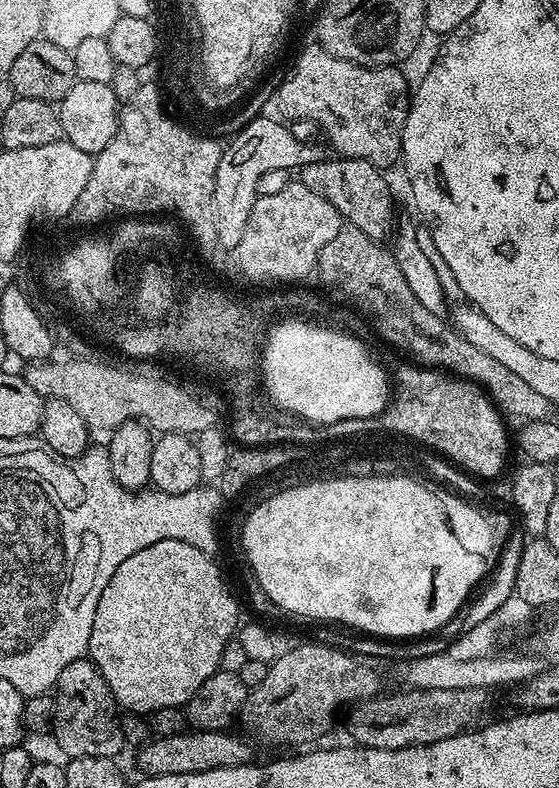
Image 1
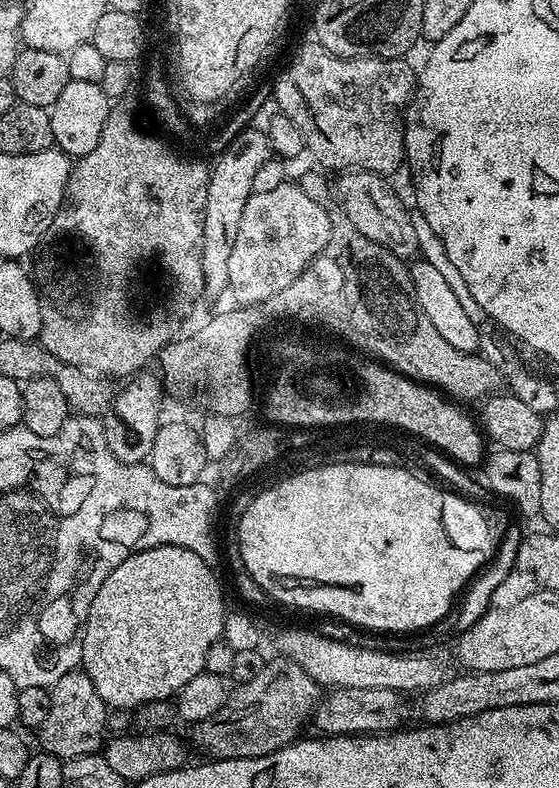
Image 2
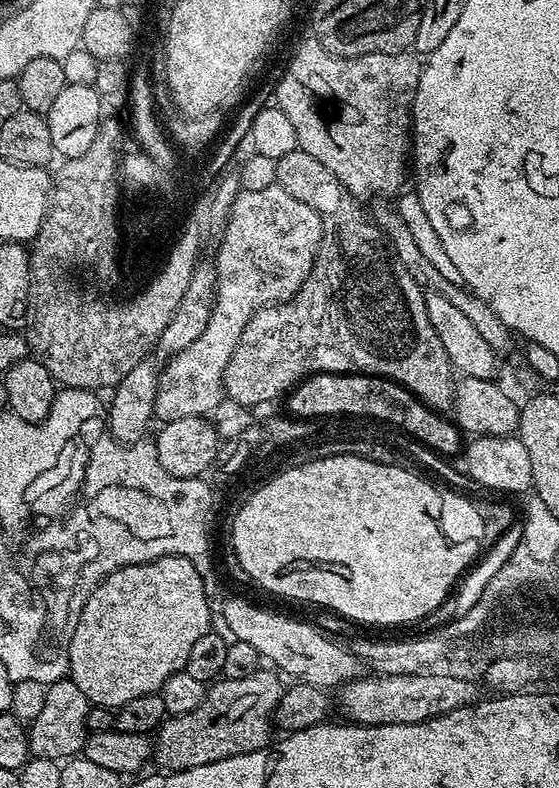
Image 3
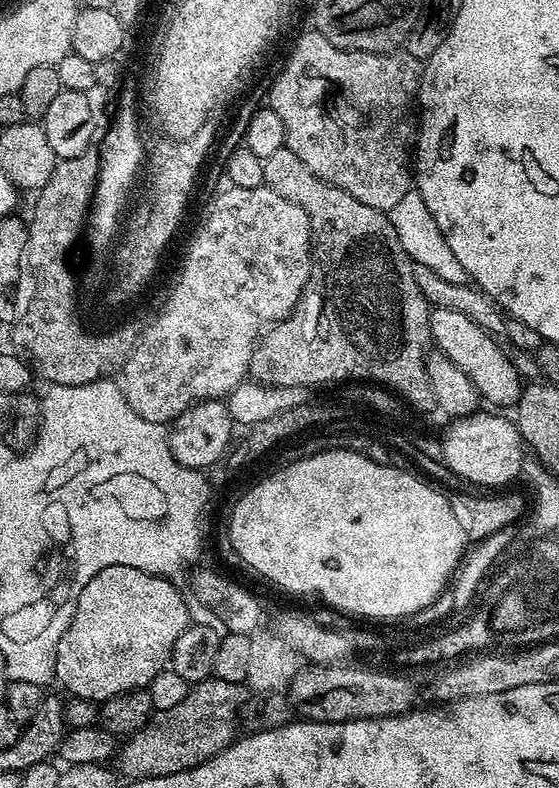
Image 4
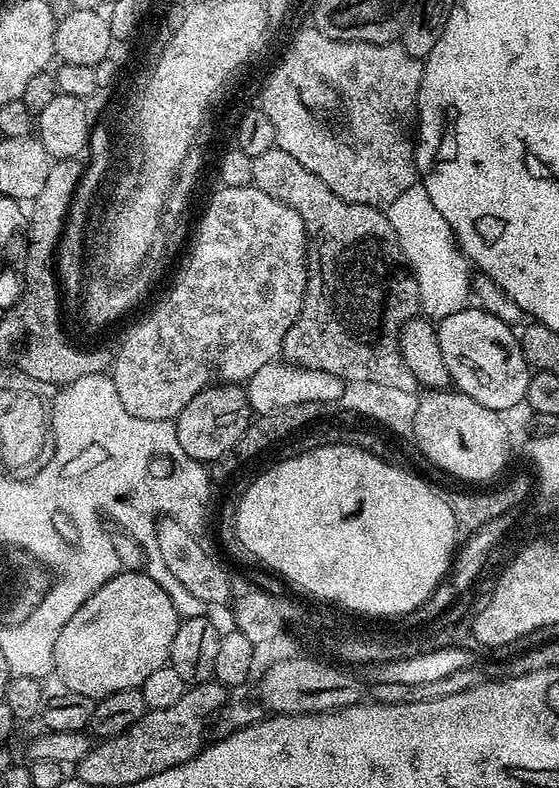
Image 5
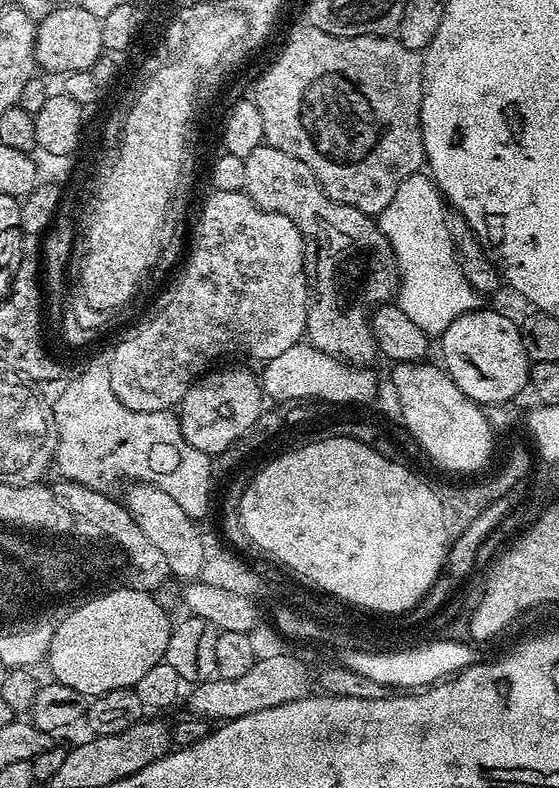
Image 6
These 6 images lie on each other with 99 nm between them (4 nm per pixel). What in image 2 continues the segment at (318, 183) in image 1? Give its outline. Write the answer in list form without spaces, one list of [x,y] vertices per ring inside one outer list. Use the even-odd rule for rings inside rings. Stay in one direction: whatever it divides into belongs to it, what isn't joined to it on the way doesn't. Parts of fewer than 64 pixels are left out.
[[[344,170],[334,180],[334,196],[340,199],[339,211],[370,242],[378,242],[399,260],[408,262],[419,253],[418,238],[414,234],[414,222],[410,208],[400,201],[400,196],[387,184],[385,177],[378,172]]]

